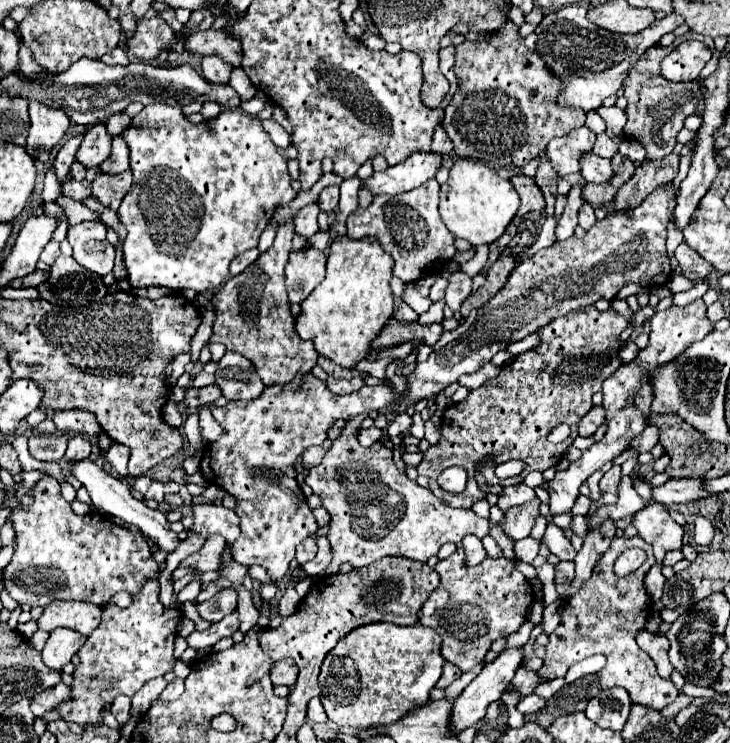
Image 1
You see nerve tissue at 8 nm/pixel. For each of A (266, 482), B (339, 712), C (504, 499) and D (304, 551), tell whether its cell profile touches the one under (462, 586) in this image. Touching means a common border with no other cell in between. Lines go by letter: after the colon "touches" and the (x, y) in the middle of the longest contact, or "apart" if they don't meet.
A: apart
B: touches (439, 635)
C: apart
D: apart

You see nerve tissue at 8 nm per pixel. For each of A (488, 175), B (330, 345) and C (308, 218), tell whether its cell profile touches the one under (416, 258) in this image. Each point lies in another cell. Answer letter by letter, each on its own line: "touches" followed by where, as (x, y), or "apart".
A: touches (441, 216)
B: touches (379, 245)
C: apart

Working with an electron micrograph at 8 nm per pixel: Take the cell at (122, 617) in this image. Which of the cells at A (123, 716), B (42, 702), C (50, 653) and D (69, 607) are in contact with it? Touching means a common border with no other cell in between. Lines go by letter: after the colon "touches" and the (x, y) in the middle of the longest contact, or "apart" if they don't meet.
A: touches (118, 696)
B: touches (65, 700)
C: touches (82, 645)
D: touches (98, 625)

